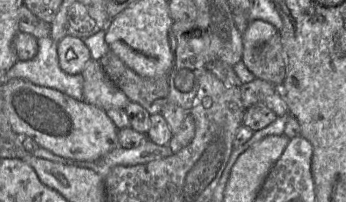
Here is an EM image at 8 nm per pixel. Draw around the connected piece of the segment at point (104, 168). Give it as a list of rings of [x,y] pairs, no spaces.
[[[149,139],[139,146],[130,149],[118,147],[96,161],[79,161],[64,158],[42,147],[30,153],[35,157],[47,159],[52,162],[91,169],[103,179],[117,165],[131,166],[144,164],[174,154],[168,145],[157,145]]]

